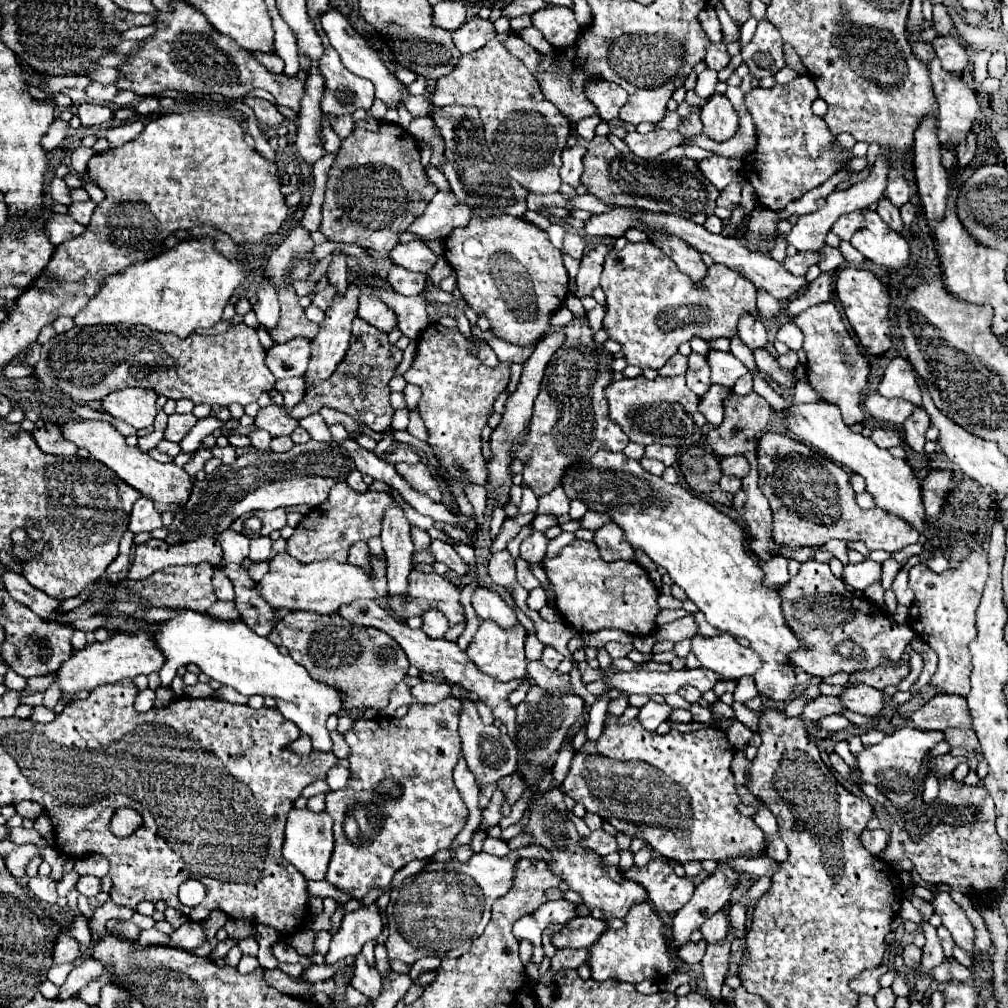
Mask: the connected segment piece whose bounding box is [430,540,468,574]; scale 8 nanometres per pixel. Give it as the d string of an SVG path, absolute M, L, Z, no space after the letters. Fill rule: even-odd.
M432 540L430 550L432 550L434 558L436 558L438 562L444 562L450 570L454 570L454 572L458 572L458 574L466 574L466 572L468 572L468 568L466 568L464 562L460 560L460 556L456 554L456 550L454 550L452 544L442 542L442 540Z

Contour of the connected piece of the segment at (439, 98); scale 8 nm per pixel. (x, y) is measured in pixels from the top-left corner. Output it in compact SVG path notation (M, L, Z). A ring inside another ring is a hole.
M490 40L482 50L462 54L458 66L438 78L432 102L438 108L450 104L478 106L484 138L490 152L498 156L498 166L532 194L560 192L560 152L570 136L570 122L554 104L546 102L536 76L502 42Z

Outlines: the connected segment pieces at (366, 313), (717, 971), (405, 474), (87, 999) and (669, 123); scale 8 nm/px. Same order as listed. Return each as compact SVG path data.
M358 278L358 286L362 286L362 298L360 298L360 306L358 306L358 316L362 320L366 320L368 324L376 326L382 332L390 332L398 320L394 310L390 310L390 306L386 306L382 302L382 298L378 298L374 294L374 290L370 290L370 286L366 286L366 282L362 282L362 278Z
M726 936L724 942L708 946L708 950L702 958L702 974L704 974L704 980L706 980L706 988L708 988L708 994L712 996L712 1000L716 1004L722 1004L720 990L722 990L724 978L728 974L730 944L732 944L732 936Z
M398 462L394 464L394 468L398 470L398 474L402 474L402 478L418 492L430 496L434 502L442 500L442 492L440 486L436 482L436 478L430 474L428 466L418 462L418 464L406 464L406 462Z
M104 970L92 984L82 988L79 992L80 999L89 1006L97 1006L100 1000L101 988L112 980L112 970Z
M668 112L666 118L662 118L662 122L656 124L656 128L662 128L662 130L676 130L676 128L678 128L678 122L680 122L680 114L678 114L678 112Z

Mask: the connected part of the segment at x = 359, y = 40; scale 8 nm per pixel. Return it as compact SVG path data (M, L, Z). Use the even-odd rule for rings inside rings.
M330 8L326 10L326 14L322 14L320 18L320 24L322 24L322 30L326 32L330 44L334 46L334 50L340 54L340 60L342 64L356 76L360 78L368 78L374 86L376 86L376 98L384 100L388 106L398 106L402 102L400 98L400 88L402 84L388 72L388 68L384 66L384 62L378 58L378 54L366 44L366 40L350 26L350 22L344 18L344 14L336 8Z

